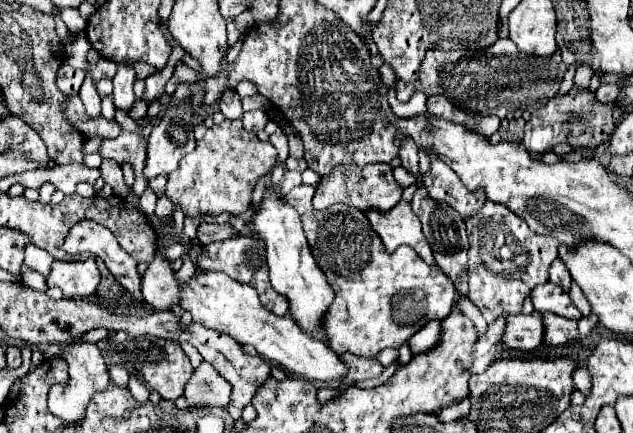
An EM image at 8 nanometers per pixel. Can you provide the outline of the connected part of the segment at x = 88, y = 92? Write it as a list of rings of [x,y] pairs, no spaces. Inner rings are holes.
[[[90,74],[86,76],[86,80],[84,80],[82,88],[80,88],[80,98],[82,98],[84,106],[86,106],[86,114],[90,118],[98,118],[100,116],[100,96],[96,92],[96,86],[92,84]]]

